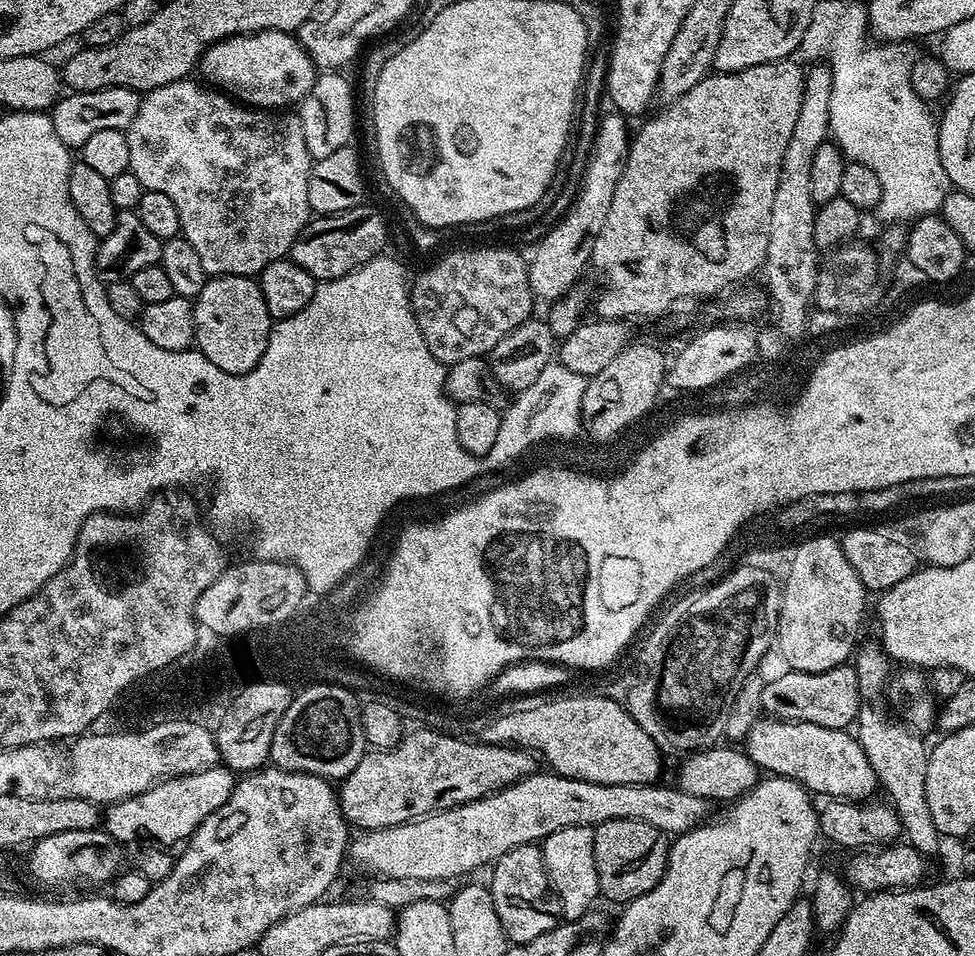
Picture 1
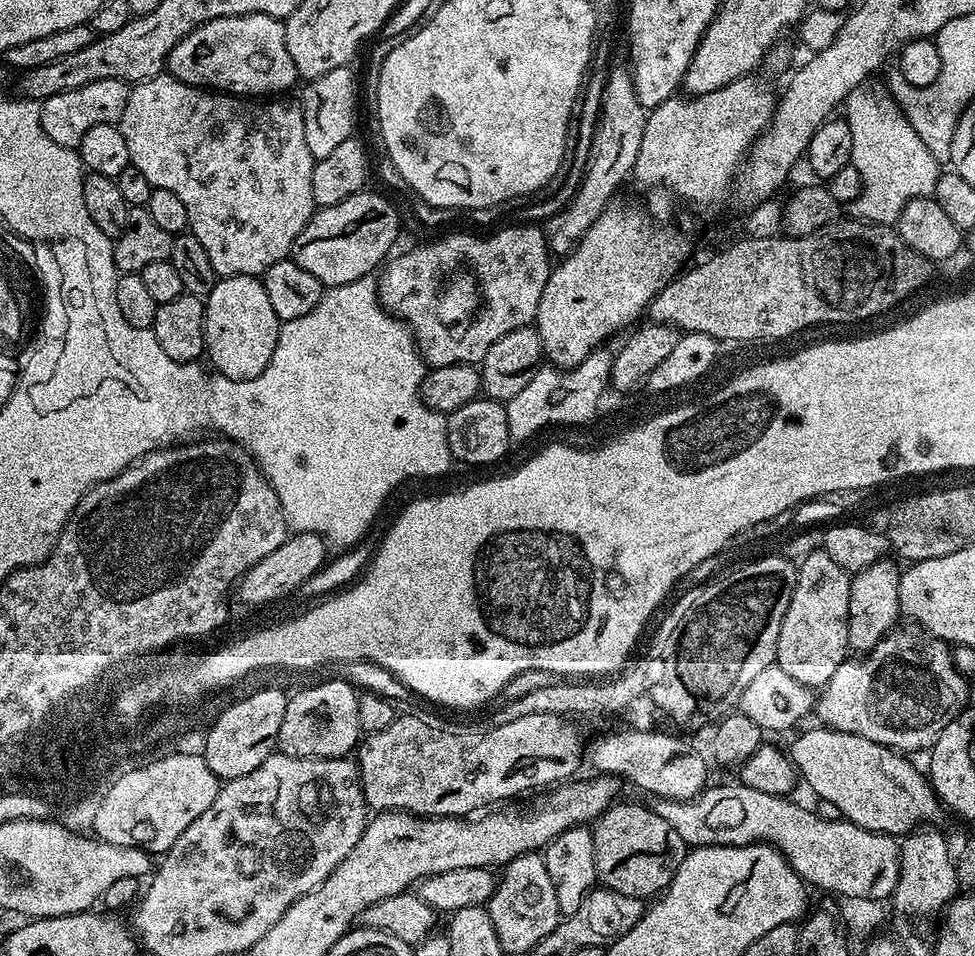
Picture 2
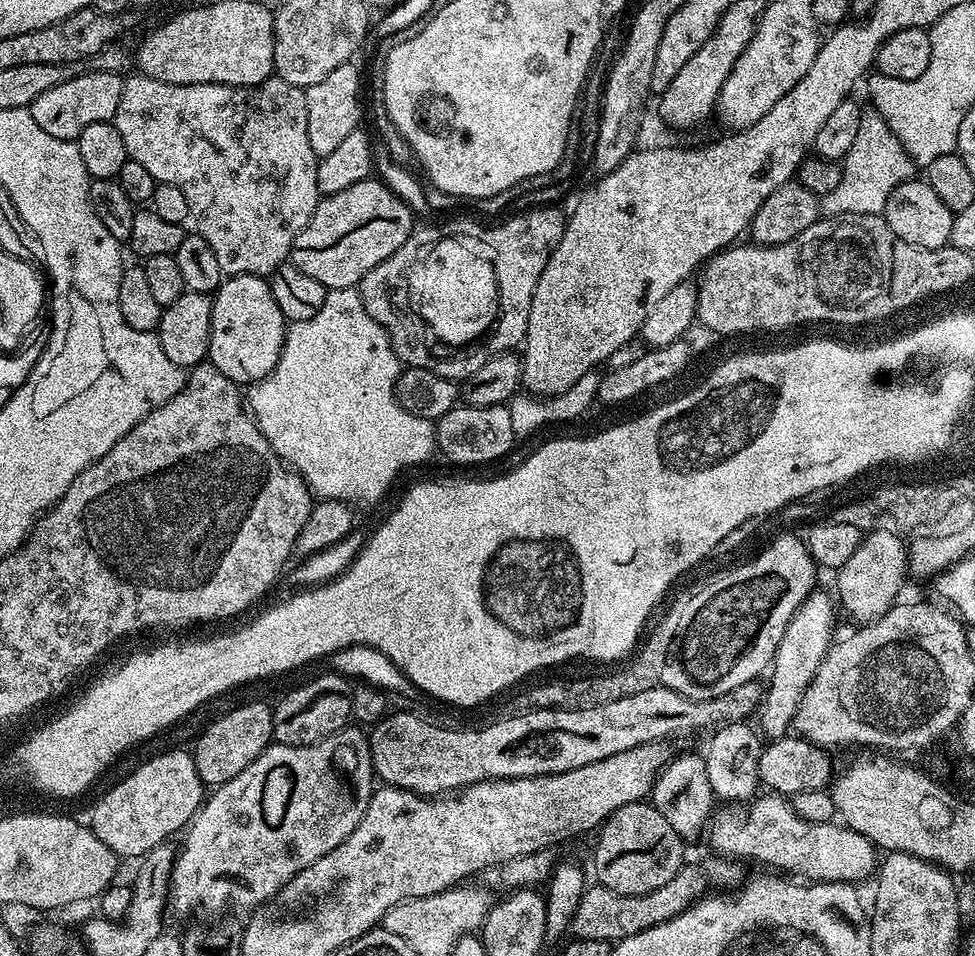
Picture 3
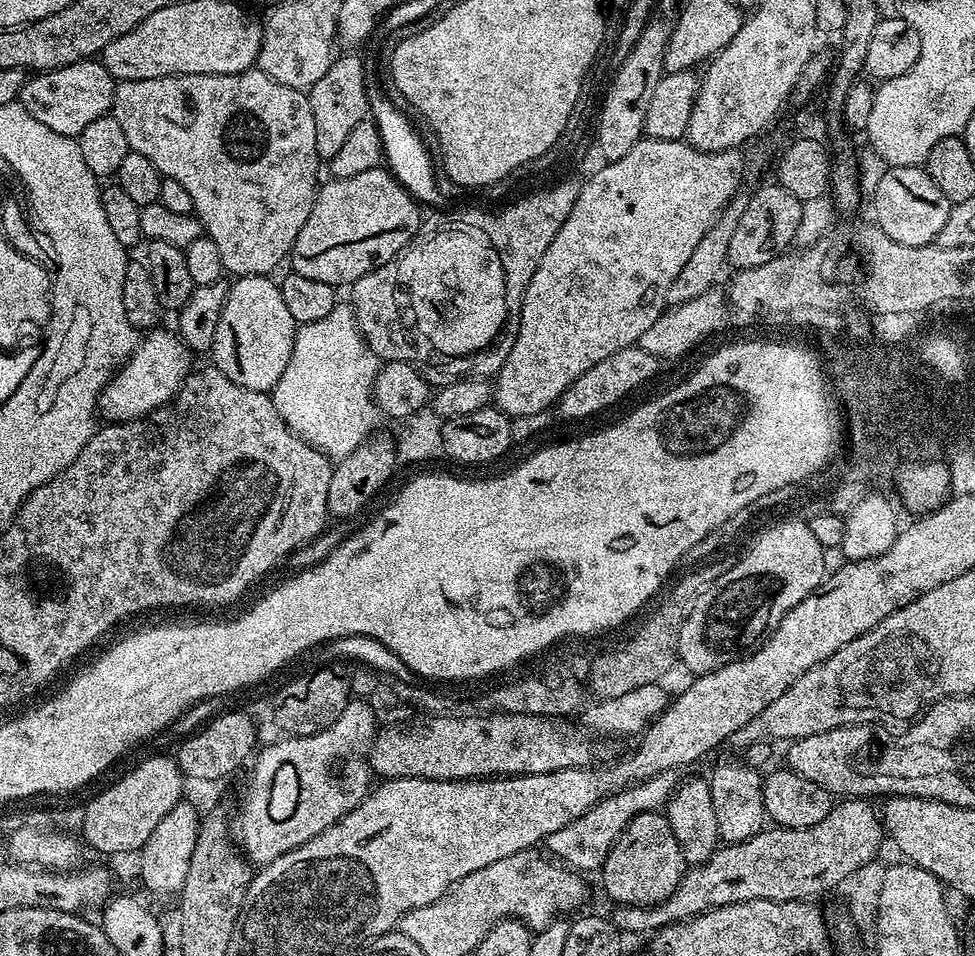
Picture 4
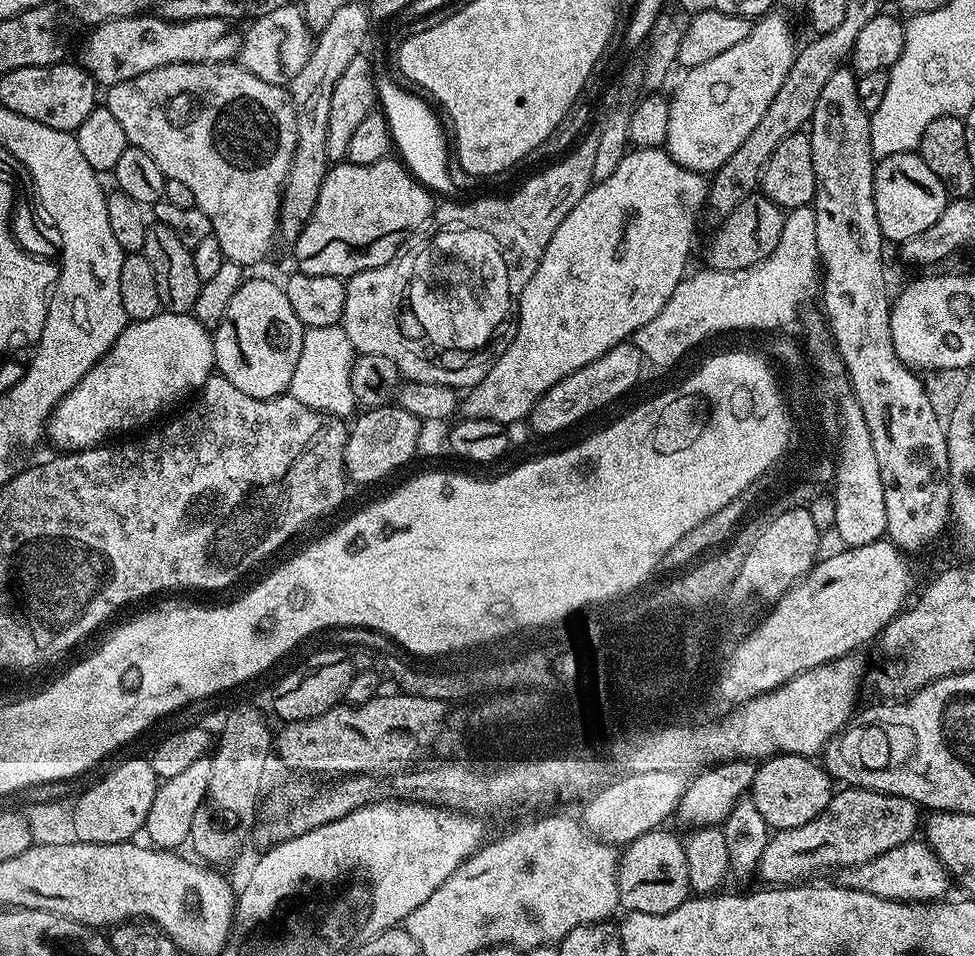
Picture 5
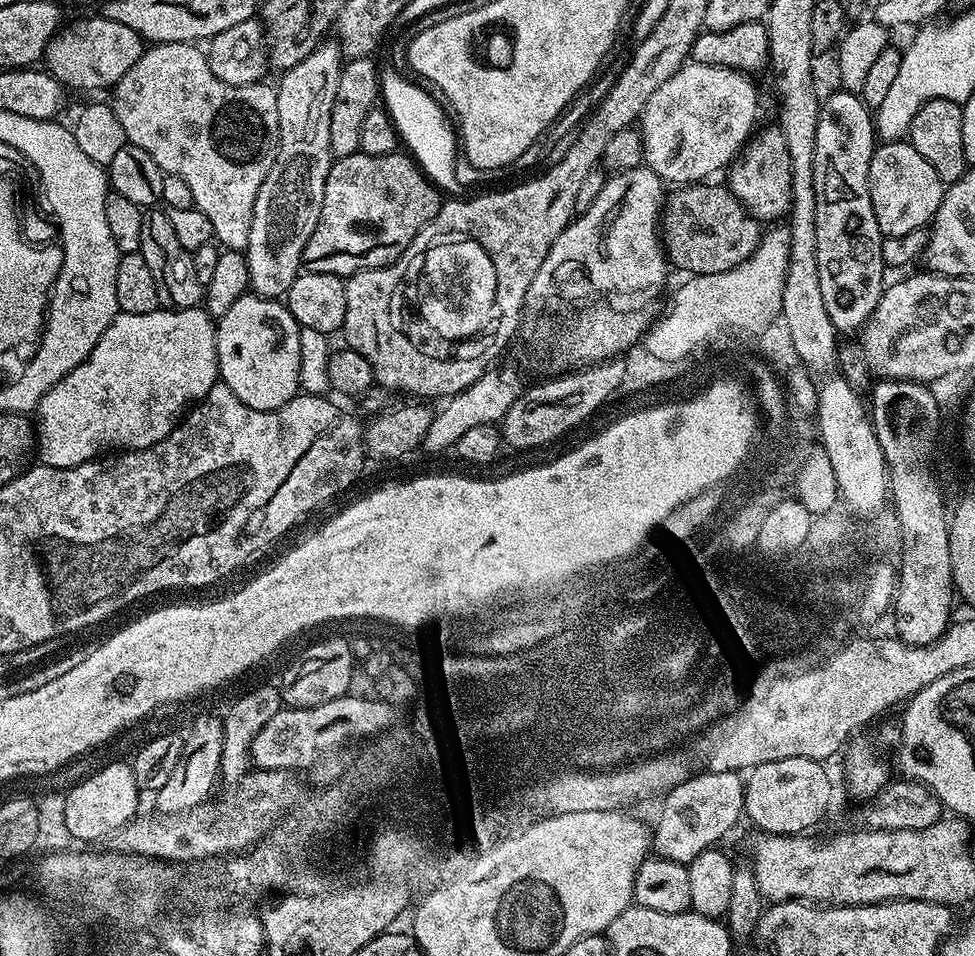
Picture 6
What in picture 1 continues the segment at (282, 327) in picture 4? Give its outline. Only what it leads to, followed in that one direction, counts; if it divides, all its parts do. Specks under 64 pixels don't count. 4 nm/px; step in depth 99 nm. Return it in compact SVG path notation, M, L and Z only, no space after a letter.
M213 276L194 298L195 347L218 370L226 374L246 374L258 366L266 350L274 323L266 310L262 290L255 279L246 276Z

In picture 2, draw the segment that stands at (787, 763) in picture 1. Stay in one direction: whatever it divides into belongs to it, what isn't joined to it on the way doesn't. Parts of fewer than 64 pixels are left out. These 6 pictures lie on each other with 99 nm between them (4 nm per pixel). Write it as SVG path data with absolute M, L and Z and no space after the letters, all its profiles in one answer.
M815 727L793 742L790 759L816 798L836 806L841 817L850 823L887 836L903 838L929 822L936 822L942 813L940 799L927 775L921 769L919 772L907 755L858 734Z

